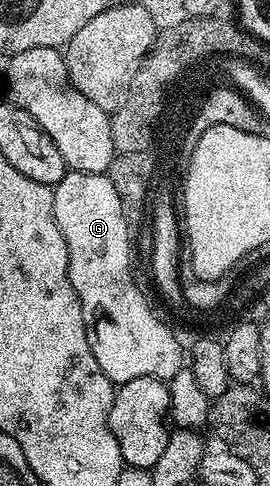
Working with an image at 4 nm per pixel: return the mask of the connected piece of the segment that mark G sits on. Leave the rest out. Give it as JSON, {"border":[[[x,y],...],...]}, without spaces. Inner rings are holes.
{"border":[[[68,170],[64,179],[57,182],[54,196],[54,216],[58,220],[58,228],[62,228],[62,236],[66,240],[68,259],[70,260],[70,280],[74,284],[74,292],[82,304],[84,323],[88,325],[88,339],[94,352],[94,360],[98,360],[98,368],[106,372],[113,384],[123,384],[130,380],[138,380],[138,376],[150,376],[171,380],[181,373],[186,362],[183,350],[176,349],[176,342],[164,330],[159,314],[150,312],[144,306],[139,294],[133,289],[131,274],[134,271],[132,258],[128,255],[128,230],[130,224],[122,212],[122,200],[114,188],[108,174],[87,174],[77,170]]]}

